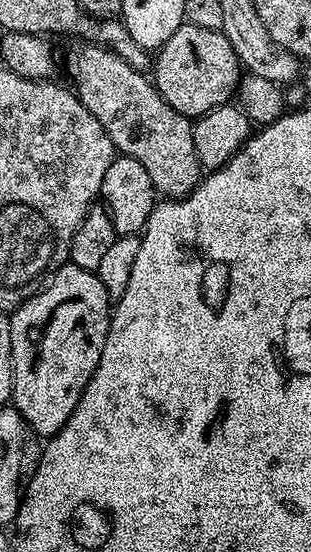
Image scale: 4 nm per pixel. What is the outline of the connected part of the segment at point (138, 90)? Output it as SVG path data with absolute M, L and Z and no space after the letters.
M82 39L72 40L70 44L67 49L67 73L71 76L73 92L91 112L93 119L105 127L105 135L109 135L116 150L122 156L137 159L137 163L149 171L149 179L153 179L156 194L167 199L189 196L201 180L201 166L193 147L192 118L173 111L173 107L169 107L169 103L165 103L162 95L155 90L154 80L144 70L129 67L121 55L106 45L88 43Z

